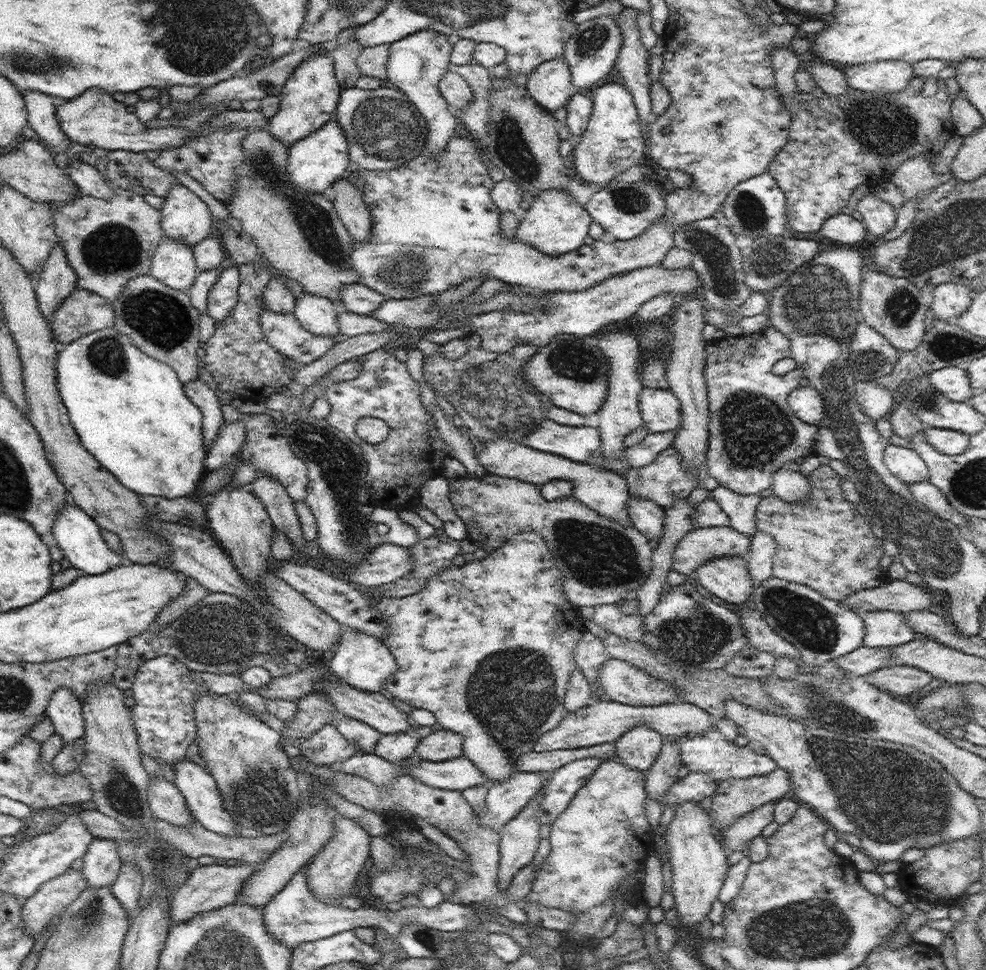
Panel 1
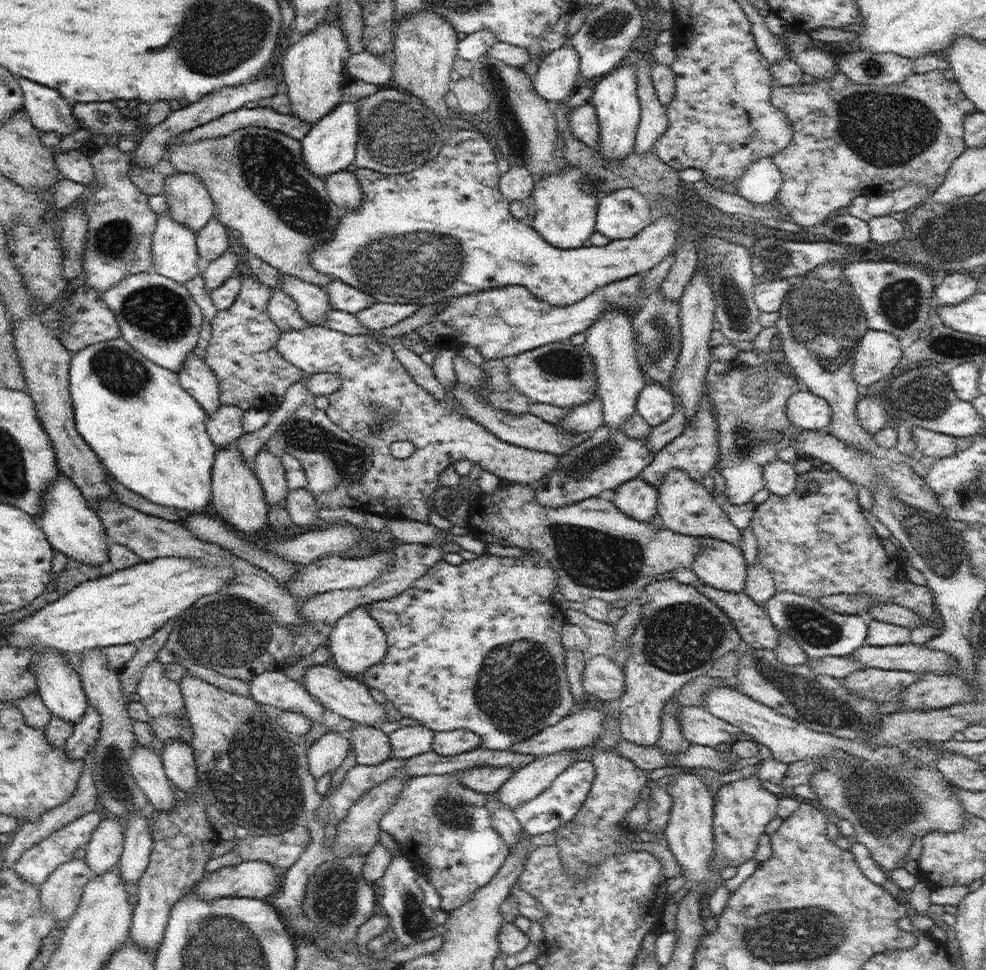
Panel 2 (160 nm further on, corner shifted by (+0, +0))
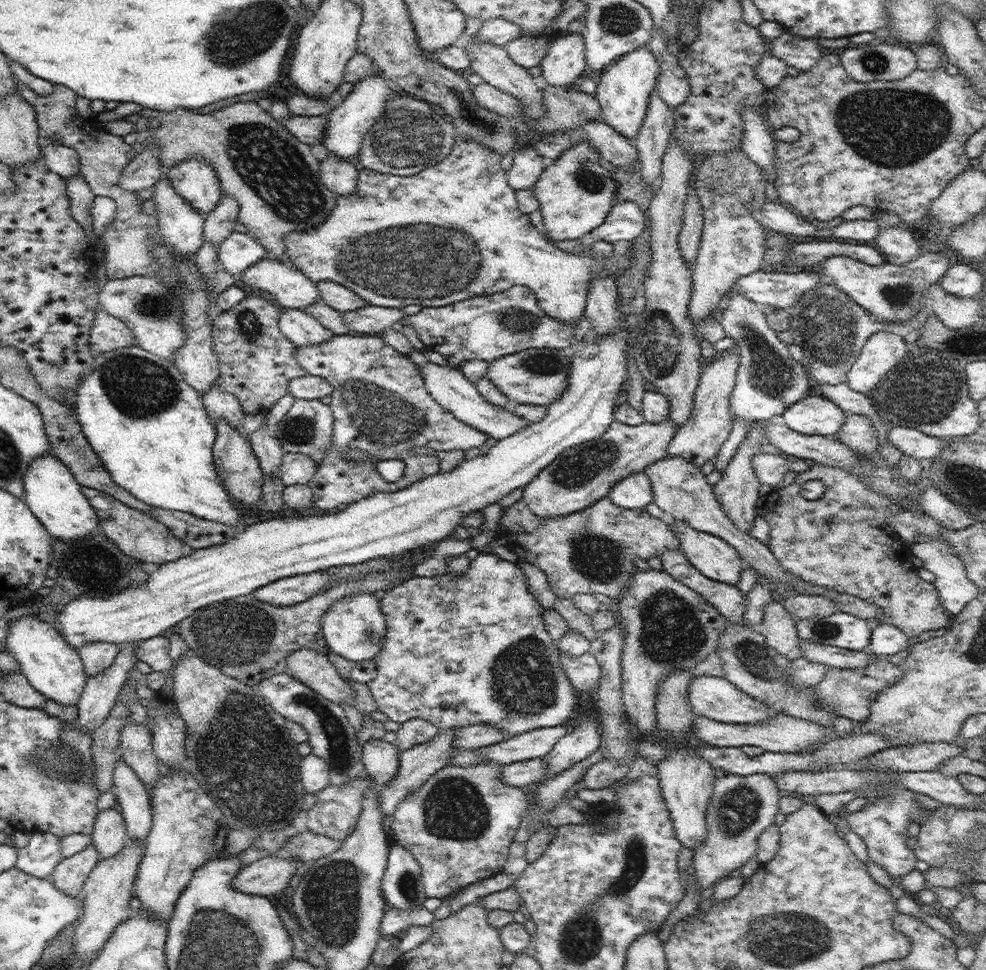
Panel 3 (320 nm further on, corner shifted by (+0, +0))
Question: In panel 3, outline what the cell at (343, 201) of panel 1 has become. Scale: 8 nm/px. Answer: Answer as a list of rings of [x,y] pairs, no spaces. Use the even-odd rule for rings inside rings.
[[[328,153],[319,166],[322,183],[335,196],[350,196],[358,188],[359,170],[348,160]]]

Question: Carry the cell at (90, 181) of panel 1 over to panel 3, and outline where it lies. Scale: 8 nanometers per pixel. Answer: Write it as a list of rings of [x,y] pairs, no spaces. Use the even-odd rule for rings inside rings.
[[[42,140],[42,162],[64,180],[74,178],[81,172],[81,164],[77,152],[62,143],[52,143],[50,140]]]

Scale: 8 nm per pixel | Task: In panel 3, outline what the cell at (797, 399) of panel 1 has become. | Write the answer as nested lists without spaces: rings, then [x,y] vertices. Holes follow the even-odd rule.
[[[811,391],[800,402],[787,408],[780,419],[802,434],[836,436],[846,417],[847,414],[837,404]]]

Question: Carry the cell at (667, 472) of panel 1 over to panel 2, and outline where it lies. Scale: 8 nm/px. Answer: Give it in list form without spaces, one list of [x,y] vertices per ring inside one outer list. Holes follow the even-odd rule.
[[[705,382],[703,385],[704,394],[701,398],[701,405],[693,416],[693,421],[686,425],[682,435],[672,439],[660,452],[657,452],[652,463],[646,466],[644,471],[638,476],[656,488],[659,487],[665,474],[669,473],[670,470],[686,471],[692,480],[702,481],[718,464],[720,453],[717,416],[715,415],[711,398],[708,396],[709,384]]]

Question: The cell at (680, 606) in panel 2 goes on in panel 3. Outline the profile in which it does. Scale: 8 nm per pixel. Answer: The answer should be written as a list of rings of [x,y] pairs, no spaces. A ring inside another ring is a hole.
[[[636,568],[631,586],[625,588],[623,597],[617,601],[617,622],[621,622],[624,635],[621,660],[623,708],[641,734],[653,735],[657,728],[658,684],[676,670],[693,674],[694,668],[717,650],[718,637],[727,621],[701,594],[663,569]]]

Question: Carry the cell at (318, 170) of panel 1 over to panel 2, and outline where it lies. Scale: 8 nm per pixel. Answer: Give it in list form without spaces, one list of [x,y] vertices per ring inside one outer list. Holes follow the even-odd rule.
[[[344,99],[332,112],[314,123],[308,134],[300,140],[304,162],[316,178],[325,179],[355,162],[358,139],[359,104],[354,99]]]

